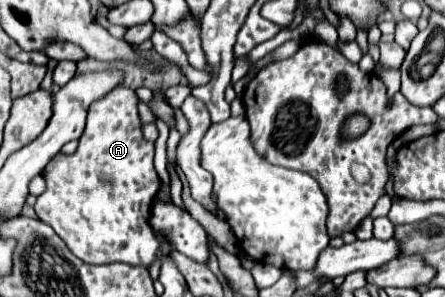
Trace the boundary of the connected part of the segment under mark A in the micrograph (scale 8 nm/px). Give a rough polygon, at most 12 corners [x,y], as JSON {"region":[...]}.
{"region":[[136,92],[93,102],[34,210],[86,264],[150,268]]}

